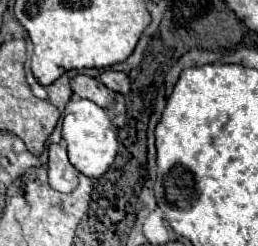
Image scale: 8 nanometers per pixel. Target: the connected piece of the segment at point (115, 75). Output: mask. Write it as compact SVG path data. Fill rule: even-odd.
M105 70L101 72L101 82L113 90L113 92L119 92L119 94L129 94L131 90L131 80L125 72L117 72L117 70Z

